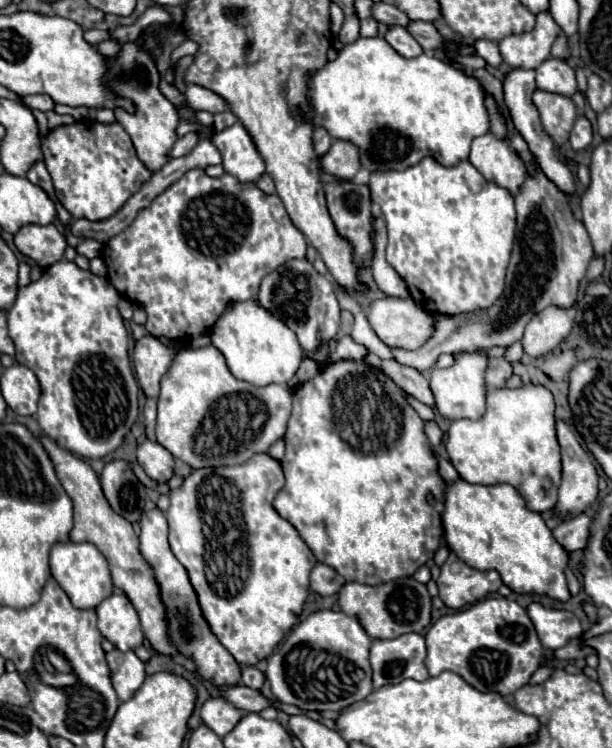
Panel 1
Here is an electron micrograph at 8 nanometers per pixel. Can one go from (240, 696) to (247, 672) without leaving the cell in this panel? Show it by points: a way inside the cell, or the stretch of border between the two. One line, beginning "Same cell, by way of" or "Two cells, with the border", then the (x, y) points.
Two cells, with the border (241, 684), (245, 685), (246, 687), (251, 687), (252, 689), (262, 690)

